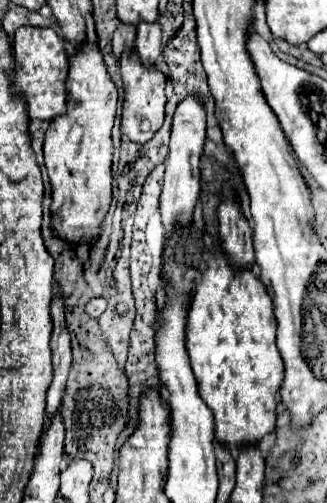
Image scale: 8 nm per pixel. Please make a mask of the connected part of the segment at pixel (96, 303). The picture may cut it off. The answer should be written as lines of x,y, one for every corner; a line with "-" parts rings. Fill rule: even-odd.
94,298
86,304
86,312
92,316
92,318
98,318
106,308
106,300
104,298

